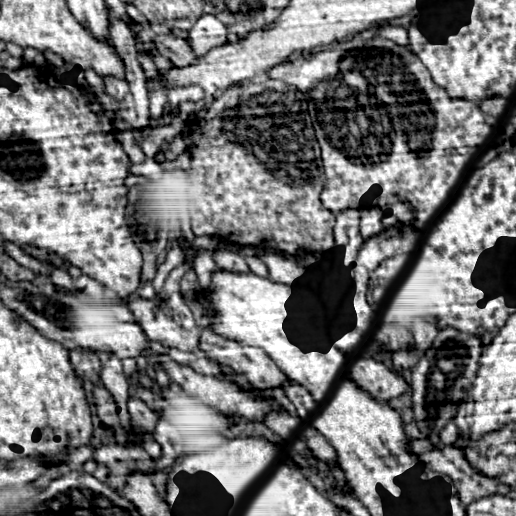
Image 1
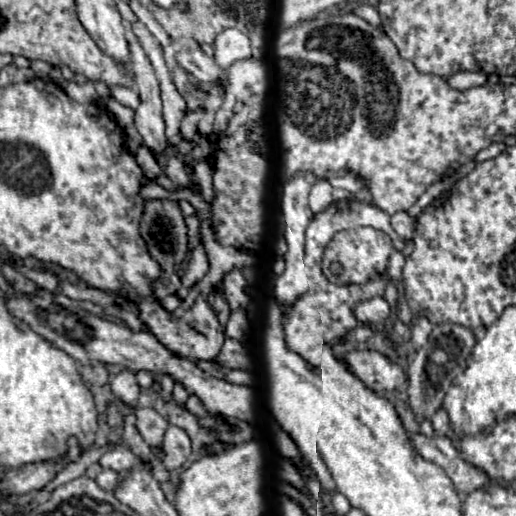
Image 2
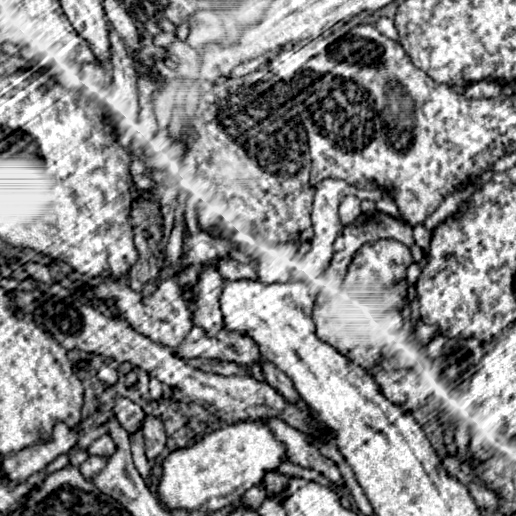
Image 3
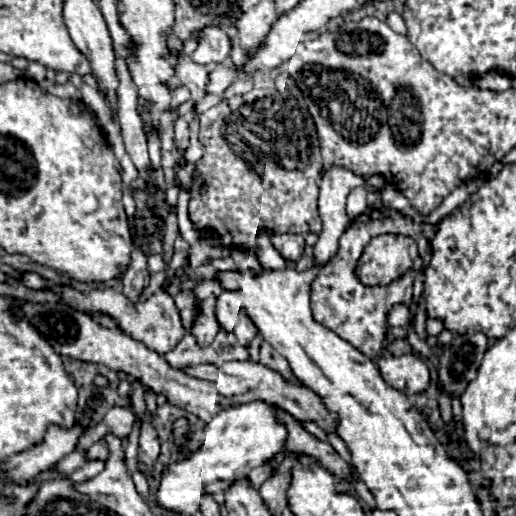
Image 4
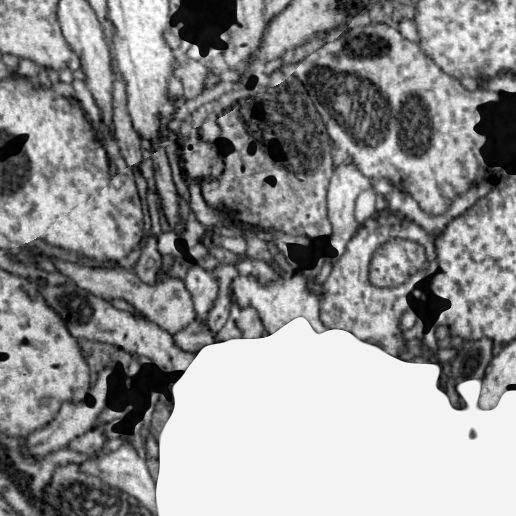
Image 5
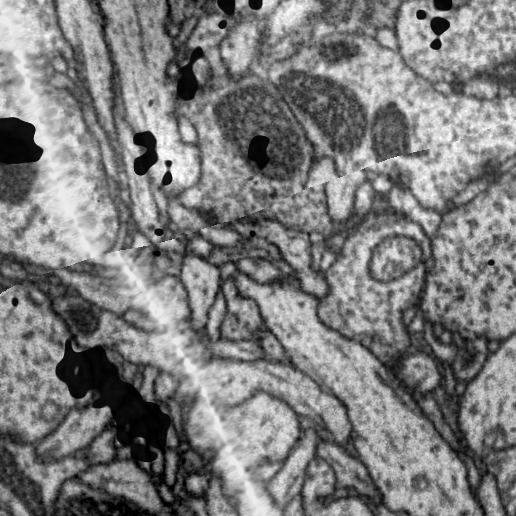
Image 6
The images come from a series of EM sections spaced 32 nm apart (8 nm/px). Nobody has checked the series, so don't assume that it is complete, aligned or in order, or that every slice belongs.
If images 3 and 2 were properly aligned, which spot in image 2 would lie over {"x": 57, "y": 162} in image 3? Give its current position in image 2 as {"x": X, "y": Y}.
{"x": 67, "y": 173}

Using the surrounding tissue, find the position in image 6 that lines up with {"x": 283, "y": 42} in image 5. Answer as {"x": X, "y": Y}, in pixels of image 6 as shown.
{"x": 278, "y": 31}

